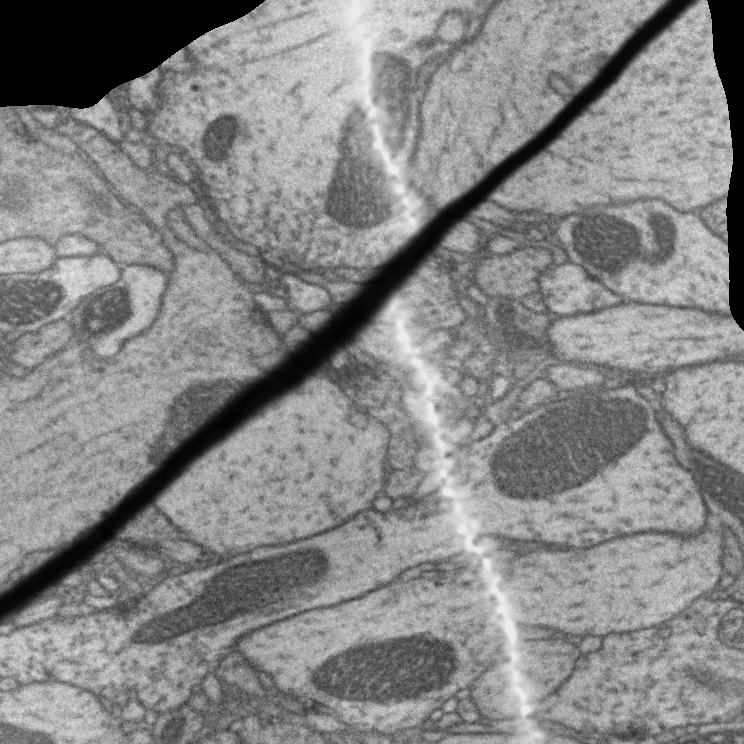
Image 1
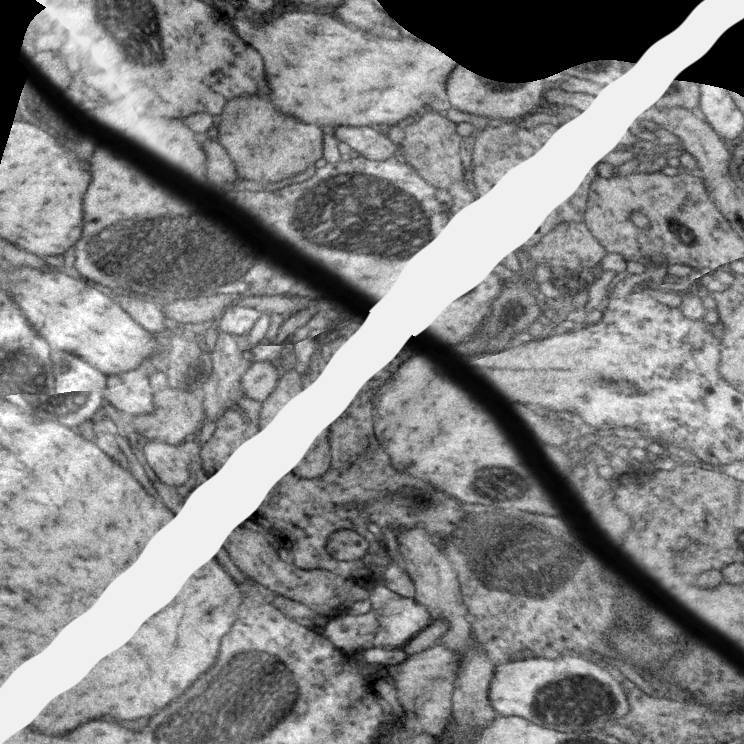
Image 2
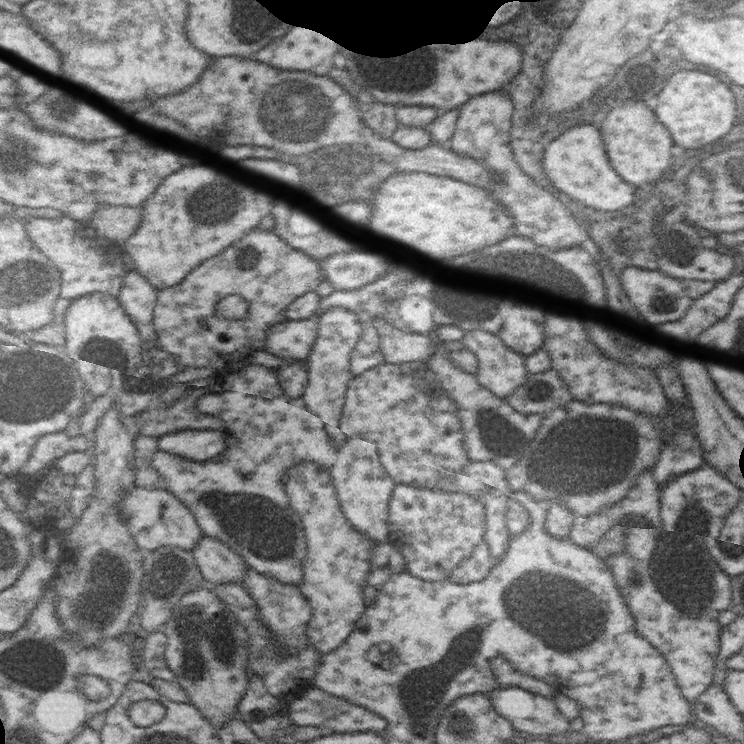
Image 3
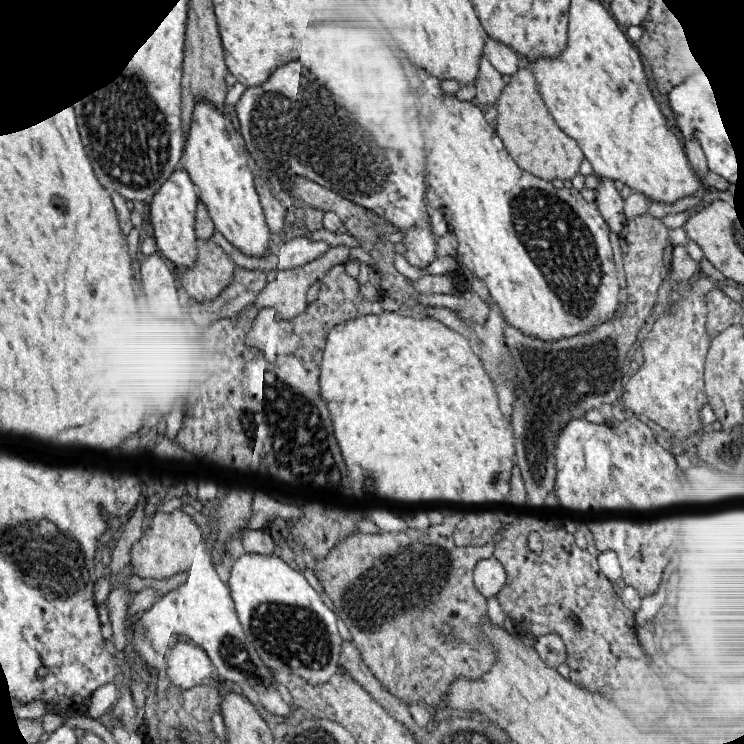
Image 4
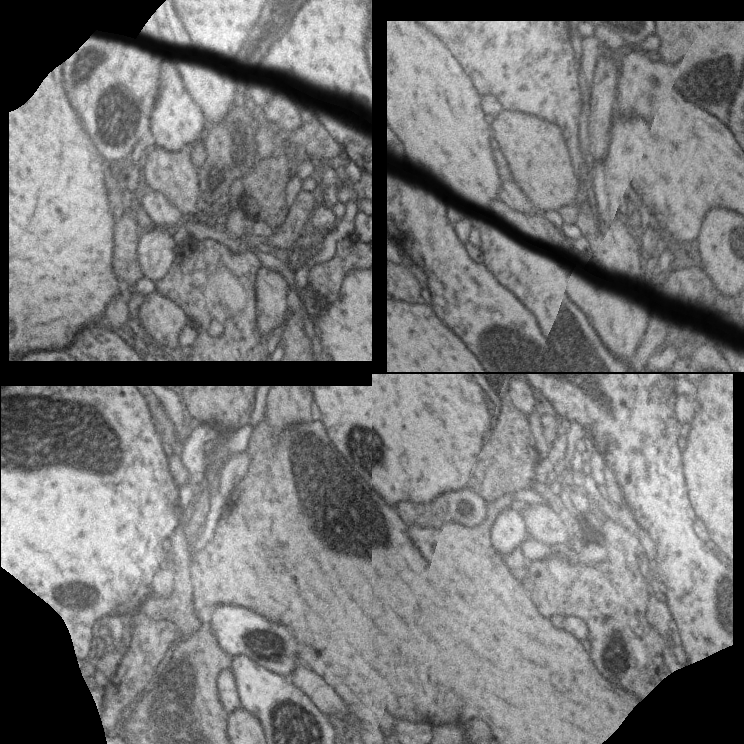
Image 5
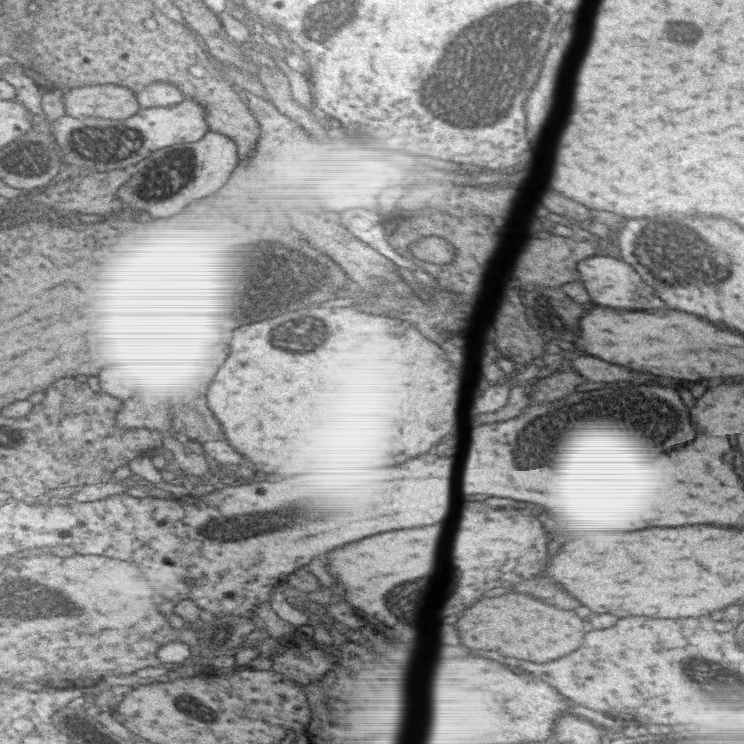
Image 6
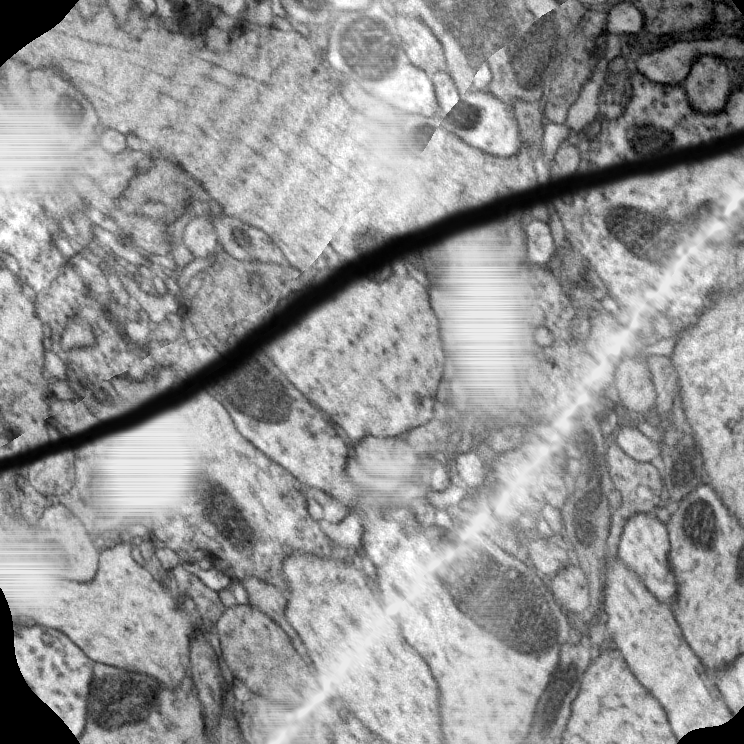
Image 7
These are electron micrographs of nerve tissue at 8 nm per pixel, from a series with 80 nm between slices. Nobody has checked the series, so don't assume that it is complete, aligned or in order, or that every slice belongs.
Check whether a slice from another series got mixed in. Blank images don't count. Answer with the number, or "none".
3

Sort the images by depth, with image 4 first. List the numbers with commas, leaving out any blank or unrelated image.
4, 2, 6, 1, 5, 7

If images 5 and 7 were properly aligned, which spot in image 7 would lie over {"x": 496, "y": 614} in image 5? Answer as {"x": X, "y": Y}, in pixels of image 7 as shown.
{"x": 196, "y": 143}

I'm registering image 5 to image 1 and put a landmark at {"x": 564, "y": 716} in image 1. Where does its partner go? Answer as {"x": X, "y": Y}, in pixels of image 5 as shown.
{"x": 569, "y": 103}

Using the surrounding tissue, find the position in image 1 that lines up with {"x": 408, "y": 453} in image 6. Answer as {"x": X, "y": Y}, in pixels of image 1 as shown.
{"x": 347, "y": 514}

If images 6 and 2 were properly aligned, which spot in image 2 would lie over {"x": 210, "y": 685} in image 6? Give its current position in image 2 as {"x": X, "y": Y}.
{"x": 658, "y": 250}

